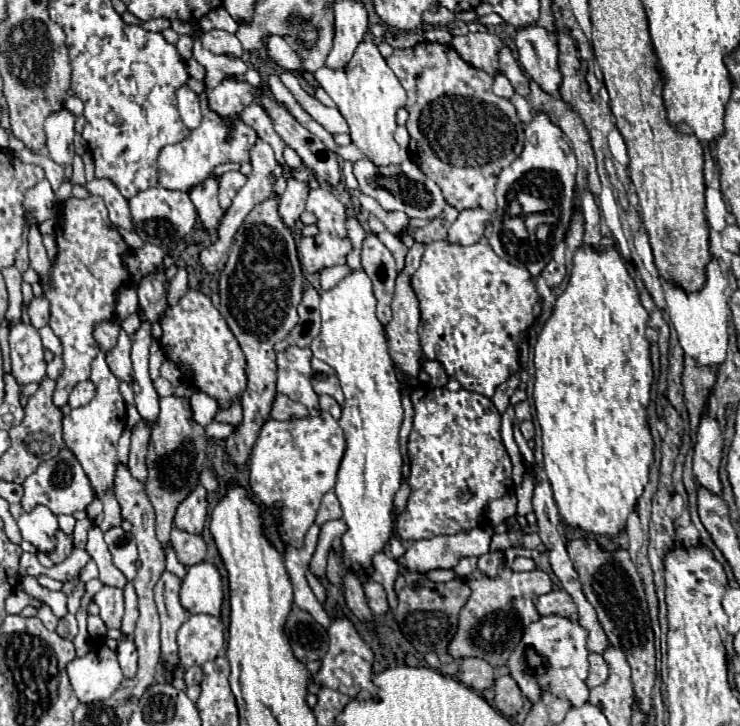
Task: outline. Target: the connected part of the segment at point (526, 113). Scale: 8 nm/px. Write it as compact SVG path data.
M512 95L510 97L510 103L516 107L516 113L518 113L518 117L524 121L524 123L530 123L532 121L532 109L530 109L530 103L524 99L524 97L520 97L520 95Z

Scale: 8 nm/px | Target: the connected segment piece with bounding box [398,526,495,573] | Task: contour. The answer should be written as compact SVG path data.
M480 526L472 531L460 531L456 535L440 535L432 539L414 541L406 553L398 559L408 571L428 573L432 569L452 569L462 557L480 557L488 553L494 529Z

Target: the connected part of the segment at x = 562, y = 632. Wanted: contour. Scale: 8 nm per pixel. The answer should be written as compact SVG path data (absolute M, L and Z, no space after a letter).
M550 615L540 617L540 621L526 627L520 645L512 651L508 659L510 675L522 689L522 693L536 703L540 699L542 687L548 687L560 699L568 699L574 707L580 707L588 701L590 689L586 687L588 677L588 647L586 647L588 631L582 629L578 623Z

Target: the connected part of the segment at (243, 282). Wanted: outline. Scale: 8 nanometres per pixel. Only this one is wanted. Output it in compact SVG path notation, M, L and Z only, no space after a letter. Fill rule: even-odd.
M272 195L268 201L256 205L250 215L244 219L244 225L240 227L240 231L236 233L236 243L232 245L228 257L226 257L226 265L220 271L220 315L226 319L230 331L234 333L234 337L238 339L242 353L246 357L246 389L242 393L242 407L244 407L244 421L240 423L238 431L234 435L230 435L226 439L226 451L230 455L230 459L236 465L246 465L250 451L258 439L258 431L262 427L262 423L270 417L270 409L272 409L272 401L276 395L276 353L274 353L274 345L282 339L286 339L286 335L292 331L292 327L298 323L298 313L296 307L302 299L302 269L300 269L300 261L296 257L296 245L294 245L294 237L290 233L290 229L282 223L280 215L278 215L278 197Z

